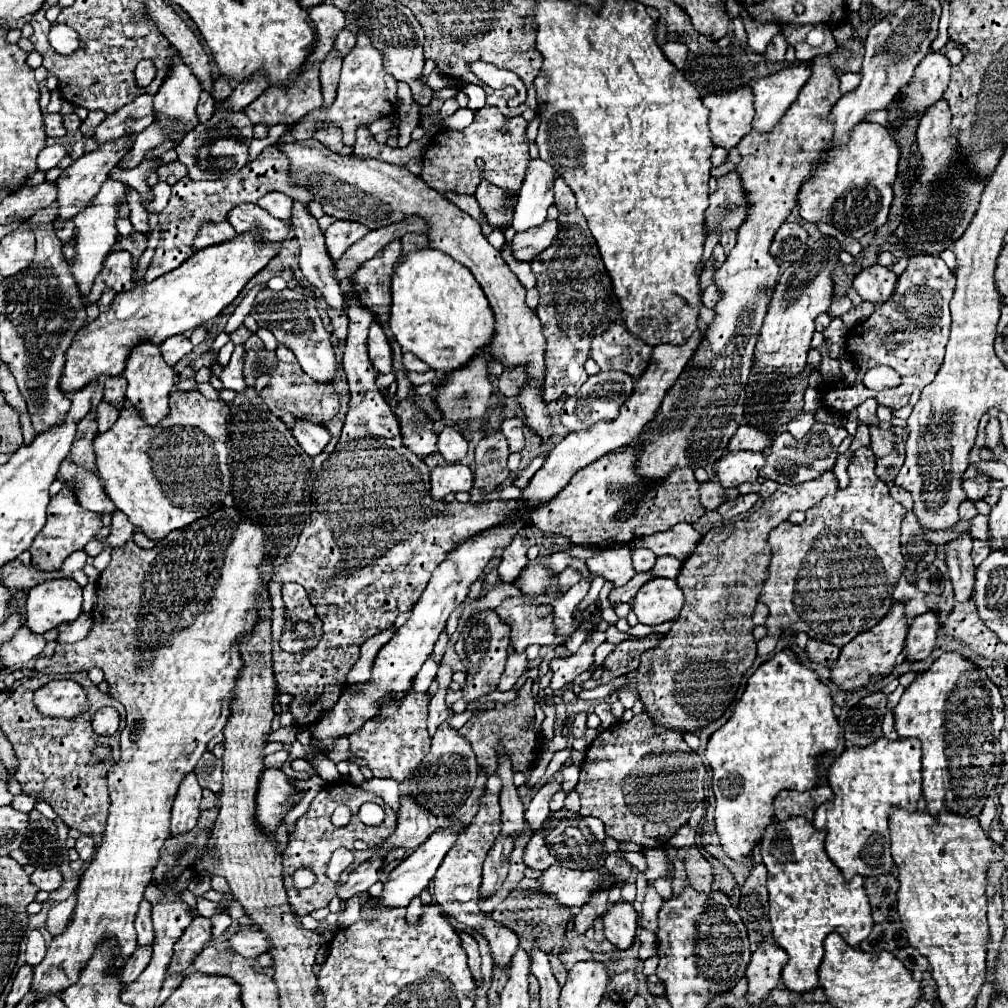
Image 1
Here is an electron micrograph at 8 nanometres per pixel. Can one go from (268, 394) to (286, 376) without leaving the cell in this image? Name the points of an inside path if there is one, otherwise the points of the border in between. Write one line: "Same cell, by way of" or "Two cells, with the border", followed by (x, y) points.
Same cell, by way of (278, 390)

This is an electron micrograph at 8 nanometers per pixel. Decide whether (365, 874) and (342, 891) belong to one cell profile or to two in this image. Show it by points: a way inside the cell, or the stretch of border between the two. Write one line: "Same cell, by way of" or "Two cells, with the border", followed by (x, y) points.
Same cell, by way of (351, 883)

